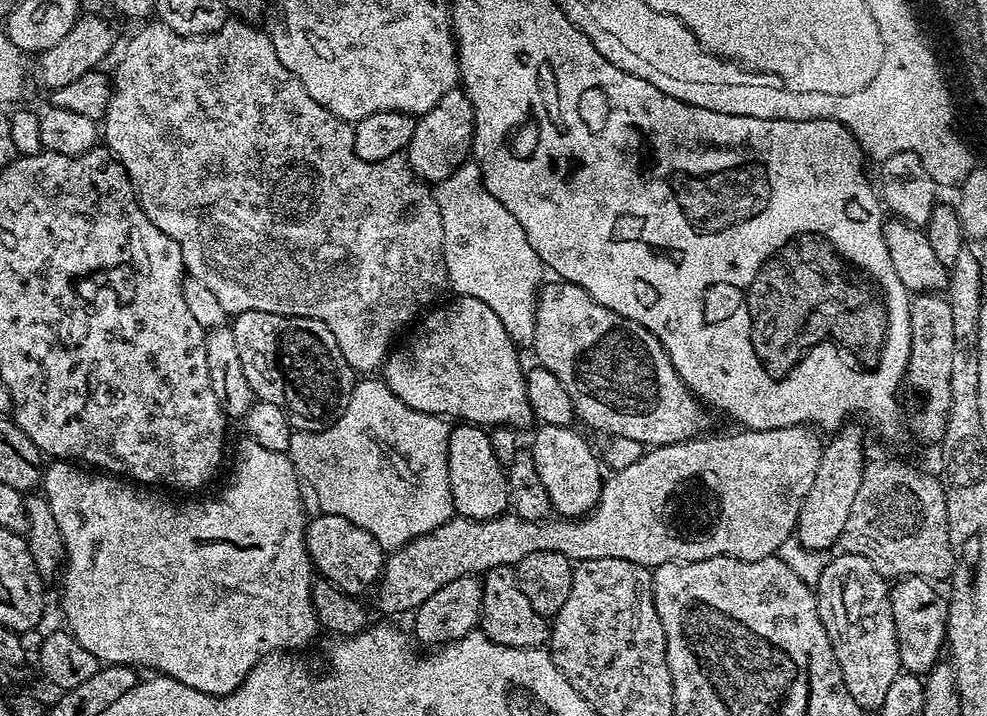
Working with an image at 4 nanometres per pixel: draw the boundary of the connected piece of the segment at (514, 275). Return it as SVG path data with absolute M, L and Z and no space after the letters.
M465 162L450 174L450 178L441 180L434 188L438 210L442 210L442 234L444 235L444 257L448 270L448 282L456 296L469 296L486 302L494 314L498 314L502 326L506 326L506 334L517 346L532 344L536 333L536 297L540 295L542 281L546 276L543 262L534 254L534 246L530 246L530 238L526 238L526 230L518 226L518 218L486 190L482 170L474 162Z

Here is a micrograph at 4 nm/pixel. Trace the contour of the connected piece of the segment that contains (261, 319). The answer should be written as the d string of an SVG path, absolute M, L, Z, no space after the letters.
M243 312L231 321L230 327L238 341L238 354L242 357L242 370L246 370L246 382L250 382L250 390L256 400L282 406L288 421L298 432L321 432L338 422L338 418L342 418L358 376L346 362L340 343L334 338L334 334L330 334L325 324L314 318L301 316Z

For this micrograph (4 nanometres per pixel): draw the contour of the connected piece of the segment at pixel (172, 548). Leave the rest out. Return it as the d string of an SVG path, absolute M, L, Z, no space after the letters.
M250 439L243 441L240 453L236 456L236 469L232 481L221 490L220 496L213 500L192 500L189 504L179 504L168 496L159 496L159 491L137 486L115 474L105 474L100 470L89 470L76 462L56 460L45 467L42 477L42 495L50 502L58 530L62 530L66 563L62 568L64 589L60 592L60 604L64 607L64 620L67 631L71 632L94 658L105 665L126 664L143 670L153 668L153 673L169 676L202 694L229 696L242 686L250 670L265 656L283 653L285 650L304 648L318 633L316 611L312 605L312 585L314 565L306 550L306 515L304 516L304 496L300 493L302 481L296 475L296 468L287 452L266 450L258 442Z

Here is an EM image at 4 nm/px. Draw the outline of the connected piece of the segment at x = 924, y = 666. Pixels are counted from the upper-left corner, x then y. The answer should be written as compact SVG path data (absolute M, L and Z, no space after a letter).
M905 576L891 585L888 597L894 614L894 630L898 642L900 667L912 675L923 677L941 663L948 638L948 602L937 585L923 576Z

